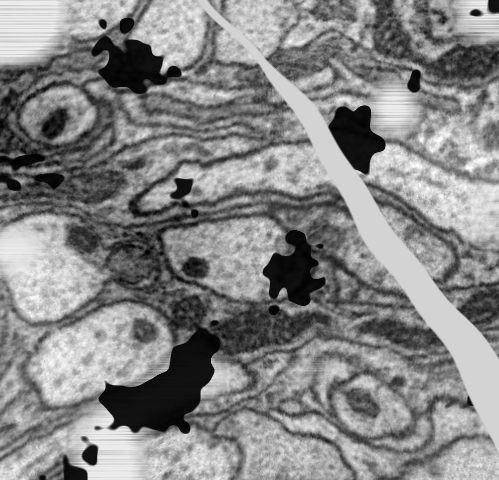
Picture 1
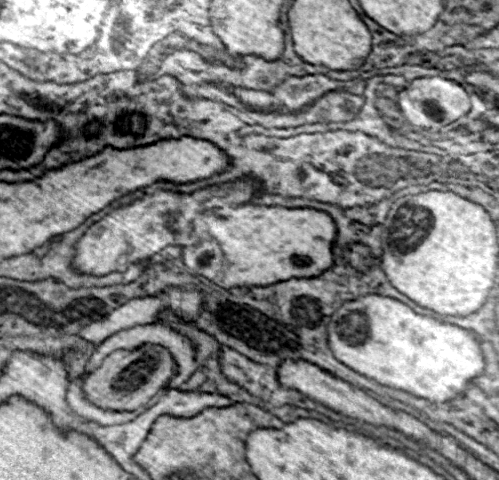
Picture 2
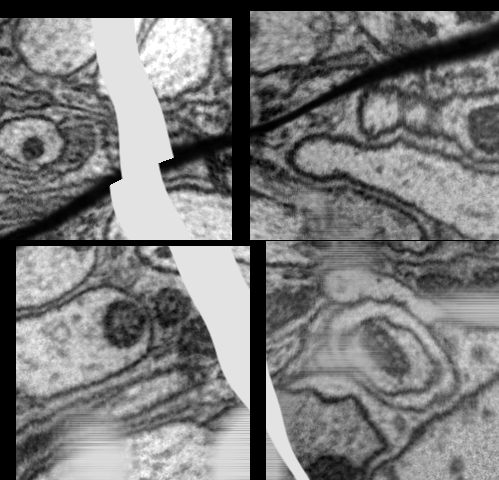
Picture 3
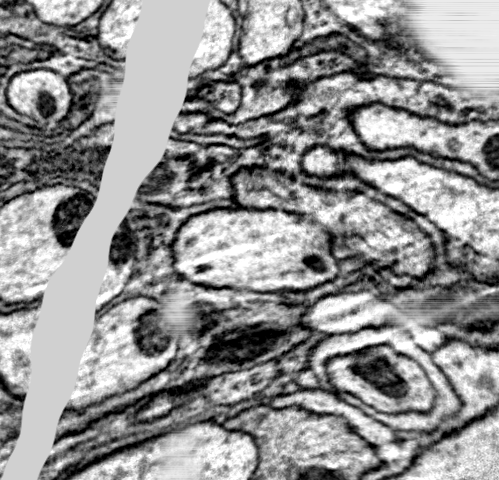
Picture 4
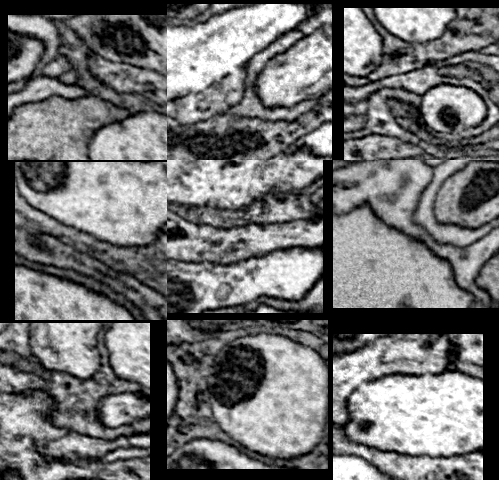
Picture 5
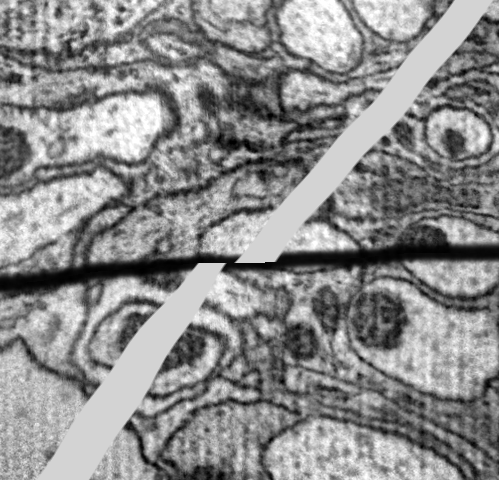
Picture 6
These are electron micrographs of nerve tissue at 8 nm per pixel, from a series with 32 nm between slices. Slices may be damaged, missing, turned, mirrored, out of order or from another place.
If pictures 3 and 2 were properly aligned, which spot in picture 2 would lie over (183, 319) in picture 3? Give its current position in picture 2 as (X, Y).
(298, 323)

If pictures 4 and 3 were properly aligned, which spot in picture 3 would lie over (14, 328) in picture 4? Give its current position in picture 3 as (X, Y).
(22, 331)

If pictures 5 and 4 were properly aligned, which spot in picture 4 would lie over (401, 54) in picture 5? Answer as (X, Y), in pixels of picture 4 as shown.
(80, 38)

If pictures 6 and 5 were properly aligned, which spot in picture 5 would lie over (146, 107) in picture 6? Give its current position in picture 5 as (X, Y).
(314, 255)

